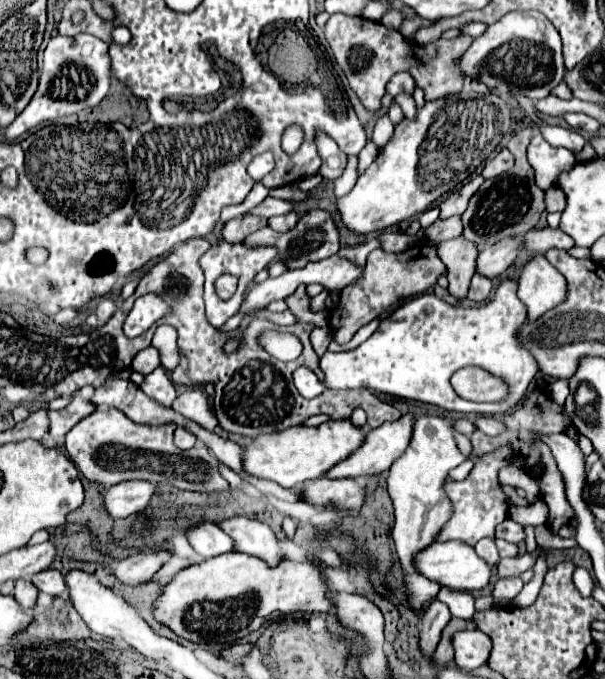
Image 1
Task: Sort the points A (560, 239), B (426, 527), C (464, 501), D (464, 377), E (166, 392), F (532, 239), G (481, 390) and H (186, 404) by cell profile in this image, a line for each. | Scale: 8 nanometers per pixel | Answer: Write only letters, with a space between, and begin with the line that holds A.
A F
B
C
D G
E
H

